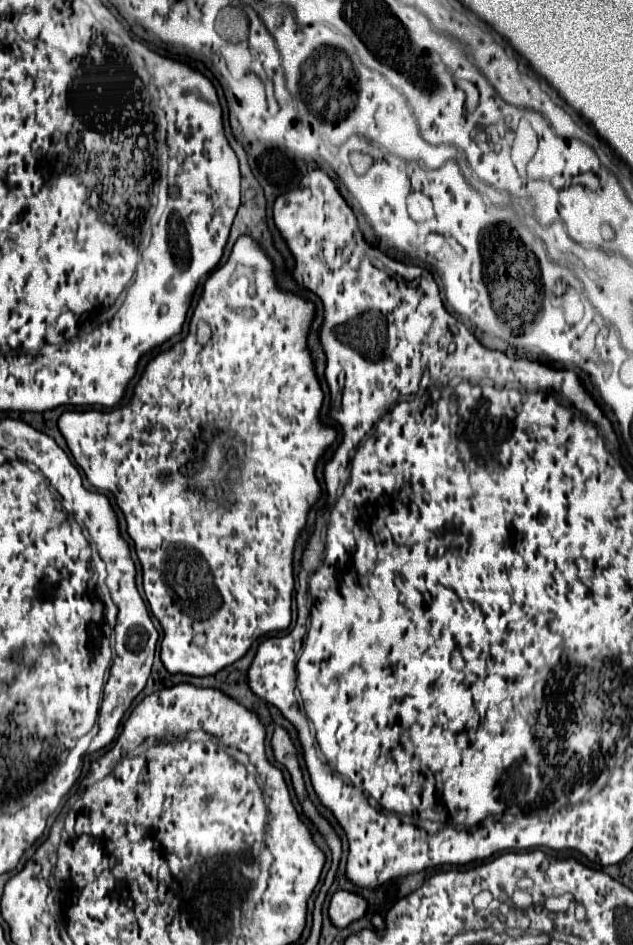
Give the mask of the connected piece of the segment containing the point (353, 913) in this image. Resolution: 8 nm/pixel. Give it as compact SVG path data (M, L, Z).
M338 890L332 900L330 900L330 908L328 908L328 916L330 922L336 928L346 928L350 922L362 918L366 912L366 900L358 894L352 892L344 892Z

